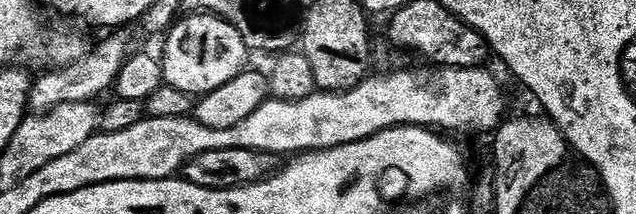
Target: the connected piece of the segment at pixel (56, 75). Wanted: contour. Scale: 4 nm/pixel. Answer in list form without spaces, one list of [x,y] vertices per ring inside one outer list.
[[[113,32],[106,42],[96,43],[95,49],[83,60],[70,66],[50,69],[41,79],[34,81],[29,96],[29,106],[38,114],[46,114],[48,110],[55,109],[59,104],[72,102],[87,102],[100,99],[104,90],[114,89],[119,72],[123,68],[126,58],[131,53],[129,42],[124,38],[124,33]]]

